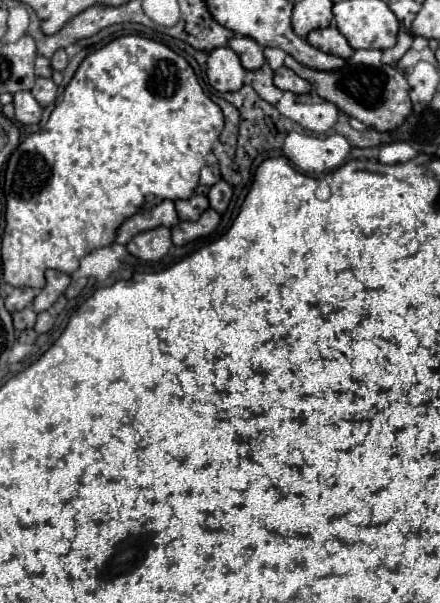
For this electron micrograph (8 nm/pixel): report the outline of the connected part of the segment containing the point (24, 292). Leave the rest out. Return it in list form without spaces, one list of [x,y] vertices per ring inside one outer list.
[[[15,288],[7,298],[5,298],[5,308],[9,312],[17,312],[23,310],[25,306],[31,306],[35,298],[35,290],[33,288]]]

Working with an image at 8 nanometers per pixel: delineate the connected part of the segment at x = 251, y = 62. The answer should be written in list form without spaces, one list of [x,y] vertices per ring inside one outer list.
[[[233,36],[229,40],[229,48],[239,56],[245,70],[259,70],[263,66],[263,62],[265,62],[263,48],[253,38]]]

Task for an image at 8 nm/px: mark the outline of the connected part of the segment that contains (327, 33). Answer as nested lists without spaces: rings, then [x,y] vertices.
[[[329,26],[329,28],[323,28],[323,30],[313,30],[309,36],[307,36],[307,42],[327,54],[333,54],[333,56],[339,56],[343,60],[351,58],[353,56],[353,48],[347,44],[345,36],[335,28],[335,26]]]

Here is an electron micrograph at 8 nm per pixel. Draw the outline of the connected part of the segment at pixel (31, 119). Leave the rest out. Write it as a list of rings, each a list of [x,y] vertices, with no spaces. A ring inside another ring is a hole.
[[[17,92],[13,94],[15,106],[15,120],[21,124],[37,124],[41,120],[43,108],[37,104],[31,92]]]

